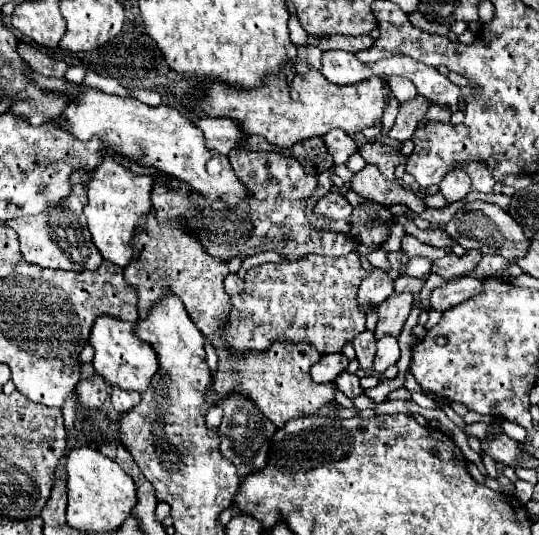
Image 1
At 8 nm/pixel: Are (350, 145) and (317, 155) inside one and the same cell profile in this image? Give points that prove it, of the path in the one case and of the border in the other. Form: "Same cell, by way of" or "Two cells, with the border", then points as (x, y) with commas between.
Two cells, with the border (323, 137), (323, 140), (326, 144), (326, 149), (329, 149), (330, 157), (332, 157), (334, 163)

